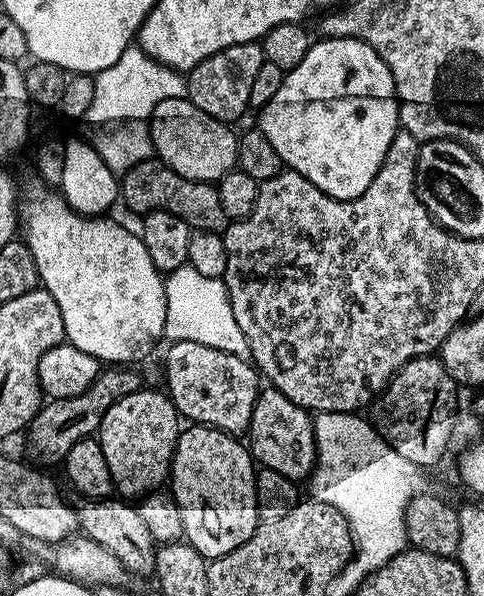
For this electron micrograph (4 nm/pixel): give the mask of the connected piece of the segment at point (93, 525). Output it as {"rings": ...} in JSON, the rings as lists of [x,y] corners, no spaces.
{"rings":[[[122,498],[83,499],[81,503],[82,505],[79,503],[76,508],[81,535],[86,536],[92,542],[100,542],[100,546],[104,546],[104,550],[116,554],[116,558],[120,558],[120,562],[131,577],[153,577],[154,567],[158,561],[159,545],[154,543],[148,526],[140,519],[137,507]]]}

